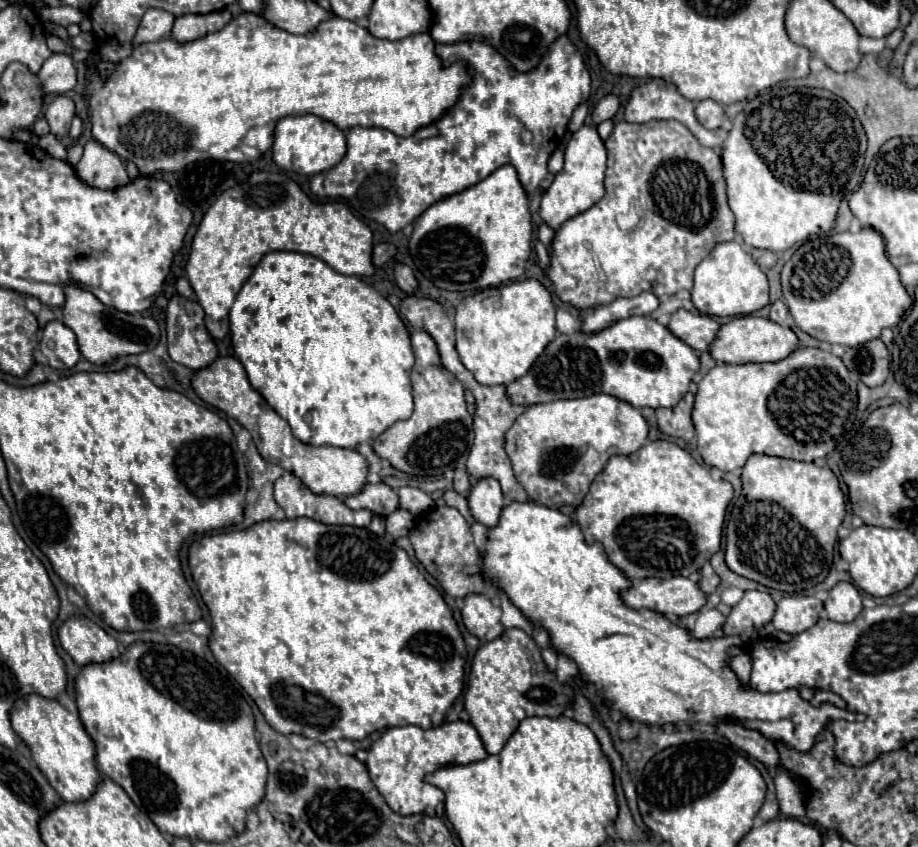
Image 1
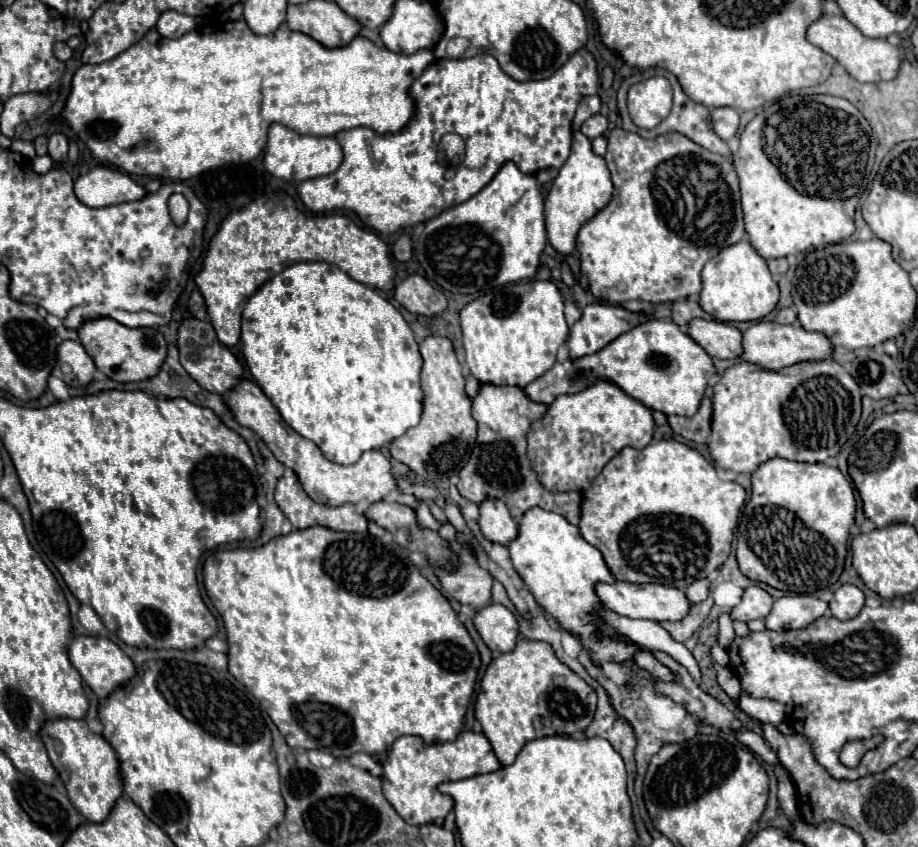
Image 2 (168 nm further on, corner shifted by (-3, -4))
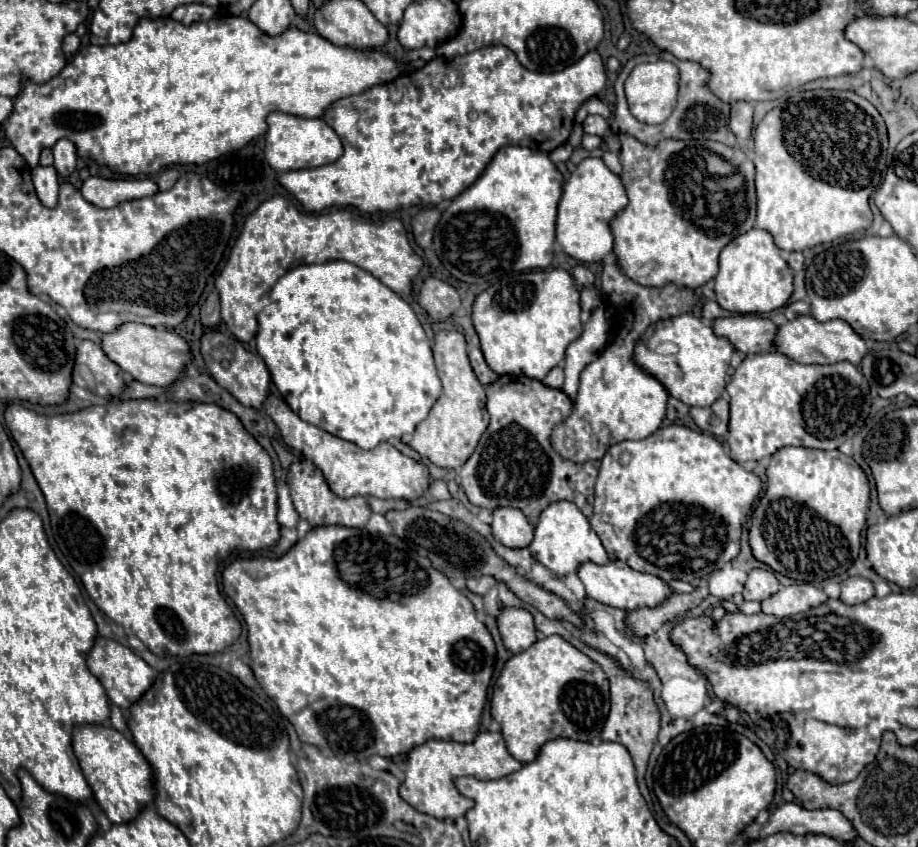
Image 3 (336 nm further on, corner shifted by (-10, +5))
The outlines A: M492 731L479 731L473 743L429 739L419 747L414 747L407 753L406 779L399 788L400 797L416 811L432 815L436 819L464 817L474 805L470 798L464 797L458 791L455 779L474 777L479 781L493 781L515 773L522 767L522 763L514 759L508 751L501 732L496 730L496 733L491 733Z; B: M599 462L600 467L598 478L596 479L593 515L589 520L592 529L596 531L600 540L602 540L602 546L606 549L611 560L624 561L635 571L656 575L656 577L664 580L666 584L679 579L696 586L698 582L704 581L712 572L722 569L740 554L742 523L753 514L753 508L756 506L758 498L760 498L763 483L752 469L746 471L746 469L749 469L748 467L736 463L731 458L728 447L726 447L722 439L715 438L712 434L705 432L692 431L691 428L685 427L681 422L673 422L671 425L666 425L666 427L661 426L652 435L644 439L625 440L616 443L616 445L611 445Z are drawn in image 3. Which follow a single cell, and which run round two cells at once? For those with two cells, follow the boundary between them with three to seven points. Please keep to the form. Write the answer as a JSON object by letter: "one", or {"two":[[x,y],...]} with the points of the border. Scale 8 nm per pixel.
{"A":"one","B":"one"}

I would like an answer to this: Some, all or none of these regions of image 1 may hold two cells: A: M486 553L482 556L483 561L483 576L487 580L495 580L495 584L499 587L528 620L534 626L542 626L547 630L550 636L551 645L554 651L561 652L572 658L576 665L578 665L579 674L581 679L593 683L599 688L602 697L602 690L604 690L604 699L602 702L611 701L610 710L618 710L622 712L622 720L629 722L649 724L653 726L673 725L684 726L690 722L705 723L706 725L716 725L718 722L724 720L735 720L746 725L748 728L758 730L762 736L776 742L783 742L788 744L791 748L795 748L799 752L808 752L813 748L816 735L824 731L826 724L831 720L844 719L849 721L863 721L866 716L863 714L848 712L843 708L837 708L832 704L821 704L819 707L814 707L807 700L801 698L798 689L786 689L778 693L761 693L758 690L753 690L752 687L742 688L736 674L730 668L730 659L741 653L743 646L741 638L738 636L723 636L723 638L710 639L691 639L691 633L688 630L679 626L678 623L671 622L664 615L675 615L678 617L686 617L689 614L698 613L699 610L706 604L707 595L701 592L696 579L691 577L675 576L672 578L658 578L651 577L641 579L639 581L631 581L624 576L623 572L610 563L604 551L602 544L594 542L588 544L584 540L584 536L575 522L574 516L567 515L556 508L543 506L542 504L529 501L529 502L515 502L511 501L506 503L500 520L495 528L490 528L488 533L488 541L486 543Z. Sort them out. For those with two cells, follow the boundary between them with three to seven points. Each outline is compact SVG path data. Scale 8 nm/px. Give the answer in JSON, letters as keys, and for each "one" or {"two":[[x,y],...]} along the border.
{"A":{"two":[[632,582],[619,594],[619,597],[633,609],[647,608],[663,615]]}}

